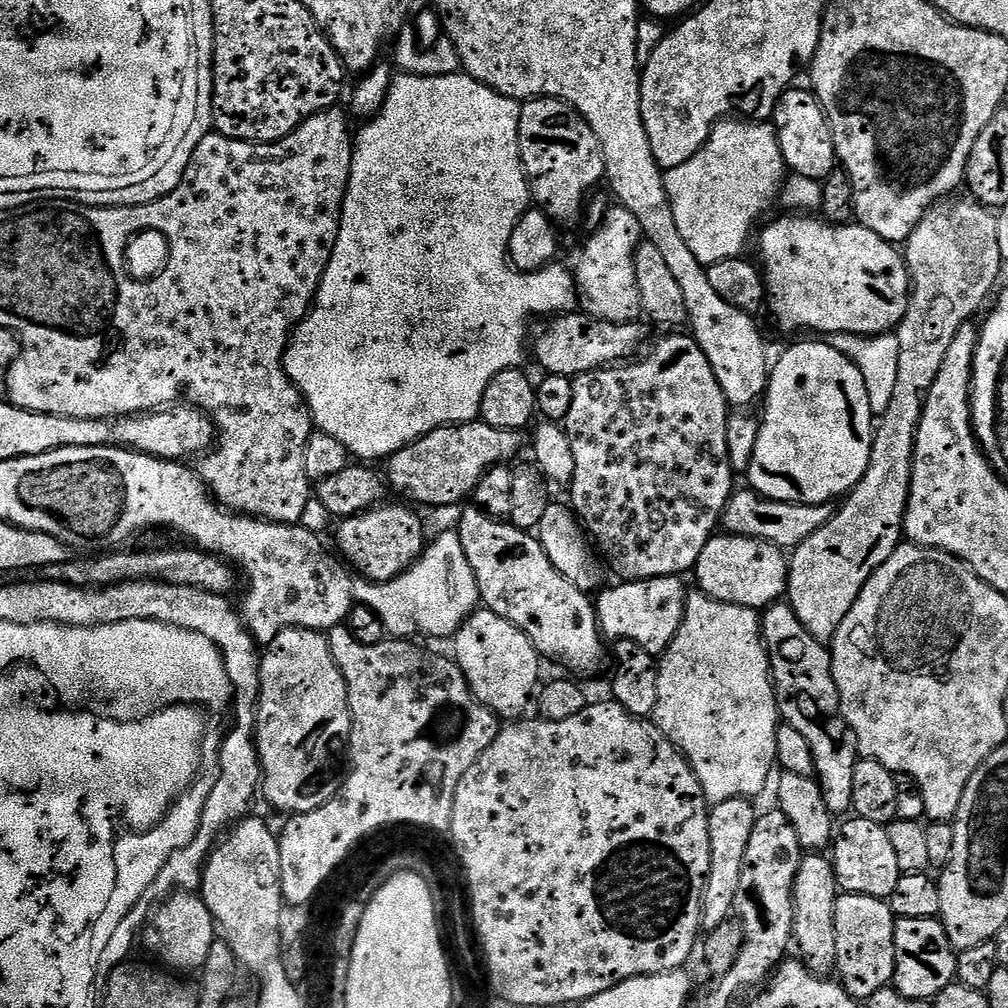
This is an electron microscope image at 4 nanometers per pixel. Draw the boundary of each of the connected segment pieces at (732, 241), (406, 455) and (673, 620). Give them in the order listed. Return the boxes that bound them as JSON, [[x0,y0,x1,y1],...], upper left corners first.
[[664,118,786,266],[382,418,525,508],[594,576,684,654]]

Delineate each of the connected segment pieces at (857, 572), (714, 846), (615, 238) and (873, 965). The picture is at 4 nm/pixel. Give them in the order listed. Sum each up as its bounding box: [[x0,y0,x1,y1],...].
[[787,198,1002,646],[701,798,758,933],[574,204,644,324],[834,893,897,1002]]

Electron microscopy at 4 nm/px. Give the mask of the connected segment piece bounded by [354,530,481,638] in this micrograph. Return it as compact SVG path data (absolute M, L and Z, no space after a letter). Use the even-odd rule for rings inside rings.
M456 530L442 533L433 544L431 541L417 560L393 580L373 583L369 579L357 579L354 596L378 614L385 633L392 638L415 637L416 628L428 636L455 637L481 603L474 570L466 562L466 550L462 550L460 533Z

